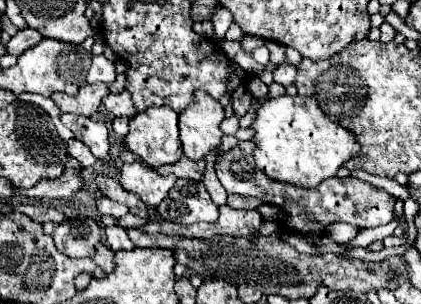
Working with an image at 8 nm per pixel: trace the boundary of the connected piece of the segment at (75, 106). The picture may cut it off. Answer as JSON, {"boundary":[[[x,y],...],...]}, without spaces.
{"boundary":[[[85,83],[81,85],[79,93],[75,97],[65,95],[65,93],[53,93],[51,99],[55,101],[55,105],[63,111],[63,113],[75,113],[75,115],[85,115],[91,117],[93,113],[97,113],[101,99],[109,95],[109,89],[105,83]]]}

